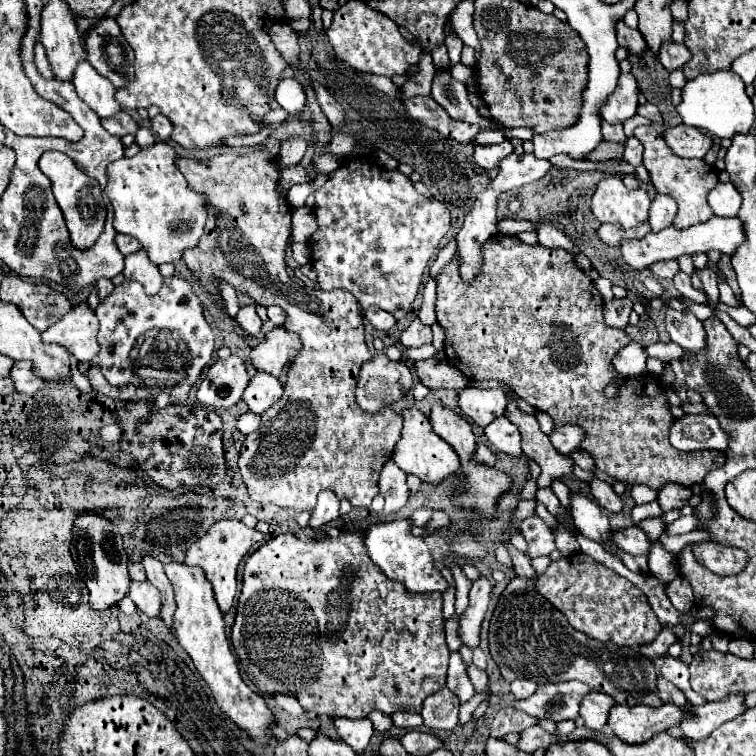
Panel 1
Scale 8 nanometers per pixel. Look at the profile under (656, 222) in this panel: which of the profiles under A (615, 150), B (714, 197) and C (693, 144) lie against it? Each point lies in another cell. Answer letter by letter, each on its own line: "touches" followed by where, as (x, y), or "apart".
A: apart
B: apart
C: apart

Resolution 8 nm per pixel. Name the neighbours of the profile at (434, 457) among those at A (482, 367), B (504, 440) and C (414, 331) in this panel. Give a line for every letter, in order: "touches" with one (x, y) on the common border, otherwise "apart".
A: apart
B: apart
C: apart

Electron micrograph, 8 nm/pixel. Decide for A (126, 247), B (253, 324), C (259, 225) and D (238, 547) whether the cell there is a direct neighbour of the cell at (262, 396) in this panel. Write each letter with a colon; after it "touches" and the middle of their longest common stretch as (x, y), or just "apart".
A: apart
B: apart
C: touches (277, 400)
D: apart

